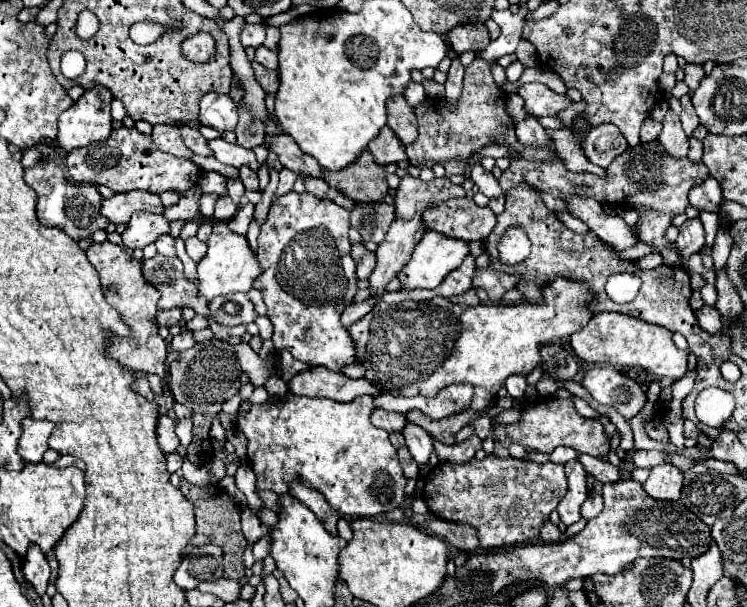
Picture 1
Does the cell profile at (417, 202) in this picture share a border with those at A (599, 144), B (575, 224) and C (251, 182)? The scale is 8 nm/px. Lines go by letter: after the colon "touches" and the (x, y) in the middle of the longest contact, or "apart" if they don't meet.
A: apart
B: apart
C: apart

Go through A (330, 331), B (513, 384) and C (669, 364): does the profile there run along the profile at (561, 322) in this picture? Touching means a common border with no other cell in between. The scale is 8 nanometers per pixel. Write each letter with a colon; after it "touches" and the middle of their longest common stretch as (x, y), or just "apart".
A: touches (352, 343)
B: touches (513, 374)
C: touches (582, 327)

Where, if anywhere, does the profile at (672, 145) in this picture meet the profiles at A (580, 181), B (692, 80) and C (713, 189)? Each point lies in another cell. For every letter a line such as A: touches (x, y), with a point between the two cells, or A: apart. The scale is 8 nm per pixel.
A: touches (668, 151)
B: apart
C: apart

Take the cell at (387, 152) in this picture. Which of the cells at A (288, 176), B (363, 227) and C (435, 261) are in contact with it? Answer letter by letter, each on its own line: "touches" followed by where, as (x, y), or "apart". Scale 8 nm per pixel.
A: apart
B: apart
C: apart

